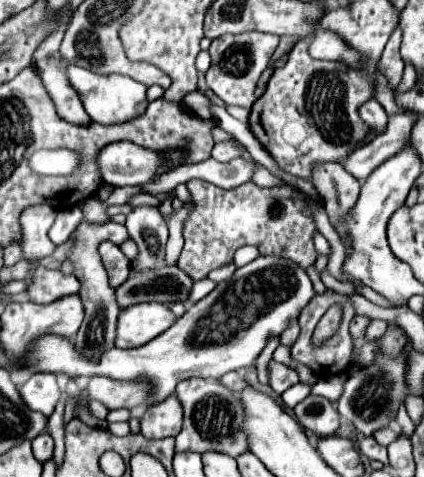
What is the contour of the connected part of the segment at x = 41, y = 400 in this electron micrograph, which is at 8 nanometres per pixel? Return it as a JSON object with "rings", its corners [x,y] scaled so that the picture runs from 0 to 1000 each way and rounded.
{"rings":[[[85,780],[75,784],[61,805],[42,813],[57,847],[71,860],[85,860],[104,872],[118,872],[142,839],[142,818],[132,805],[132,792],[108,780]]]}

